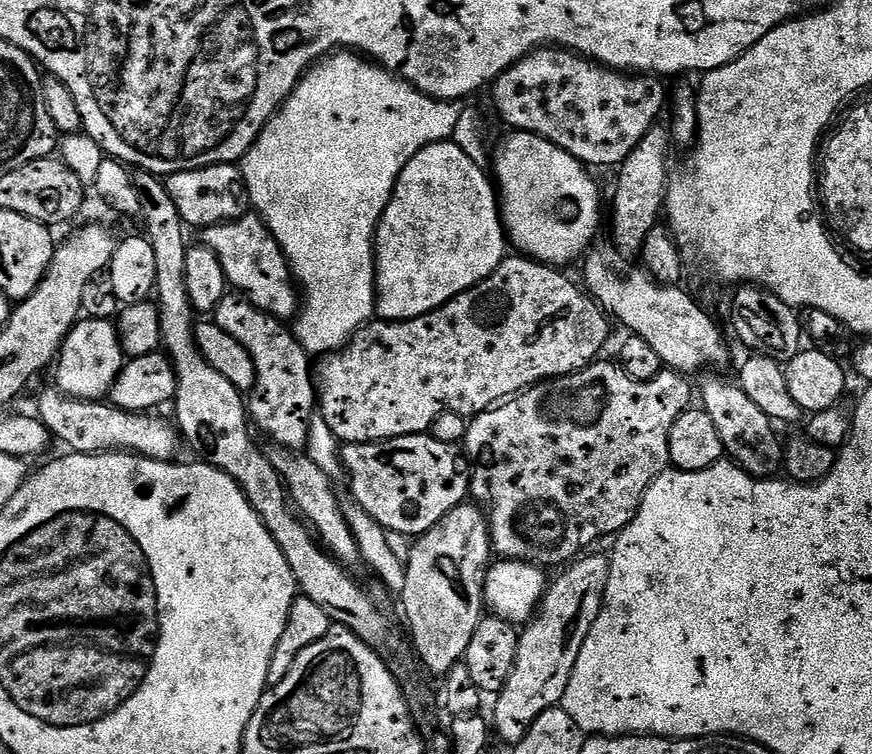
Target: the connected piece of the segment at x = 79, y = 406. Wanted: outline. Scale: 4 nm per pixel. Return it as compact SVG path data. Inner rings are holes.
M49 386L36 400L35 415L50 430L50 434L60 443L65 444L65 449L72 452L85 452L95 456L97 452L135 452L137 456L149 456L152 460L175 461L176 447L181 447L182 437L171 423L159 420L156 414L141 414L139 412L124 412L121 408L112 407L111 403L99 400L74 400L61 392L55 386Z

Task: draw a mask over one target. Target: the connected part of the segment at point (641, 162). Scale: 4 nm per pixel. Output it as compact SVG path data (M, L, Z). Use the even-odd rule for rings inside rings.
M652 127L618 168L620 177L616 180L616 193L612 196L612 244L624 256L639 257L646 234L657 228L662 220L666 195L664 155L670 149L670 137L669 129L660 127Z

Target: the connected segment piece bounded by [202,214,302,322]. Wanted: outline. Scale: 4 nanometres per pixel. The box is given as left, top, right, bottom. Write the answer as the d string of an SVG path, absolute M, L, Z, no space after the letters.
M249 214L225 224L215 224L203 229L202 236L203 247L214 250L218 262L222 262L229 289L235 290L254 306L279 320L288 322L297 315L302 300L292 269L288 267L288 260L274 234L270 234L259 215Z

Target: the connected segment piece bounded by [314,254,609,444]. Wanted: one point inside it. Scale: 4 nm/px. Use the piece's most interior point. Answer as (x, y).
(526, 323)

